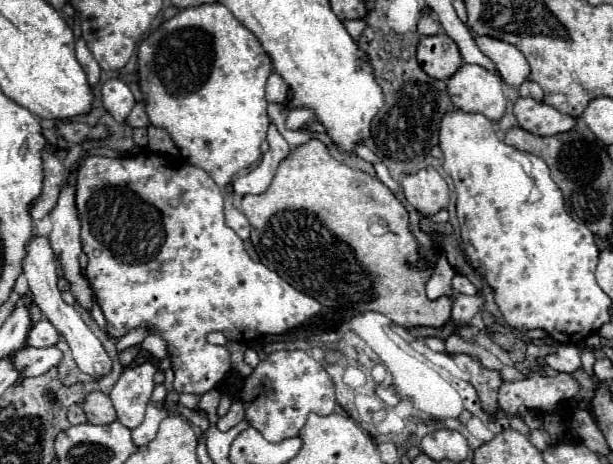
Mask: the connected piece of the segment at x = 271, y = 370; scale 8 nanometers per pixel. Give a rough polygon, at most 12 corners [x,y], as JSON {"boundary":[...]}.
{"boundary":[[305,351],[271,353],[247,377],[249,425],[271,443],[331,415],[333,379]]}

